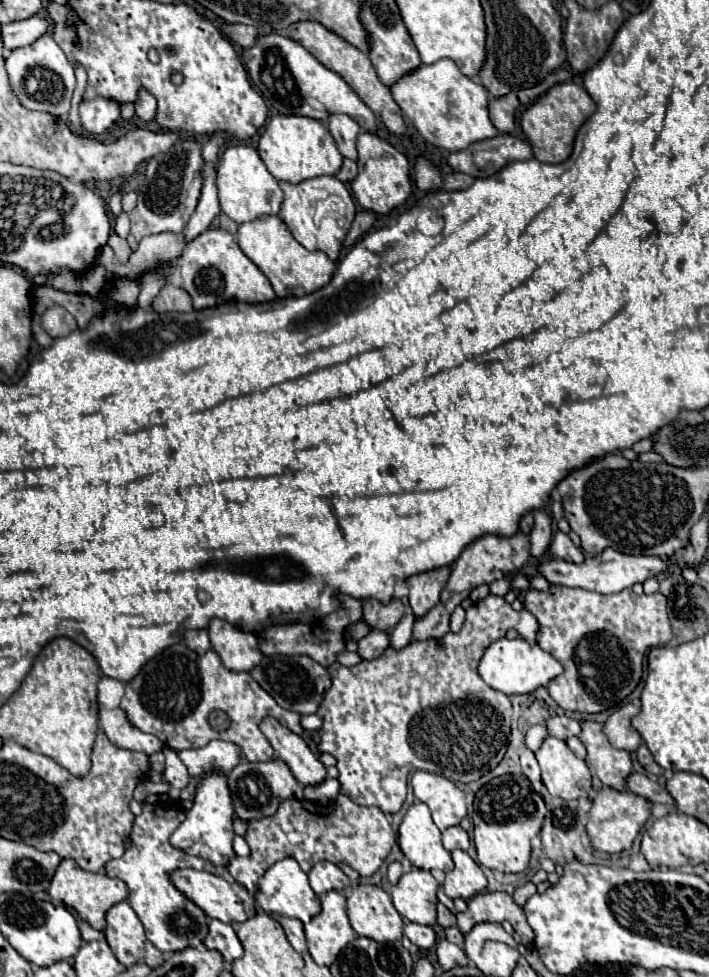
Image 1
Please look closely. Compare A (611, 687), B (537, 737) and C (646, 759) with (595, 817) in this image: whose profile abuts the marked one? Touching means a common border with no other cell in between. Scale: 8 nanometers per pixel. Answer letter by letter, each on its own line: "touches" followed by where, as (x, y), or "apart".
A: apart
B: apart
C: apart

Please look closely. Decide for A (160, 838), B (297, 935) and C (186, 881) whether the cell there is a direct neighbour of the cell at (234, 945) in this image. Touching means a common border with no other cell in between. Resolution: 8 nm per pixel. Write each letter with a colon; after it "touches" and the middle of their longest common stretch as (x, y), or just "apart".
A: touches (206, 935)
B: apart
C: touches (221, 921)

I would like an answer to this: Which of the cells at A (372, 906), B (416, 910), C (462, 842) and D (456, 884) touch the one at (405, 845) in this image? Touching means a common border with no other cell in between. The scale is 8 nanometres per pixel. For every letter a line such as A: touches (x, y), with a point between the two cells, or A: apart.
A: apart
B: touches (422, 869)
C: touches (443, 844)
D: touches (453, 864)

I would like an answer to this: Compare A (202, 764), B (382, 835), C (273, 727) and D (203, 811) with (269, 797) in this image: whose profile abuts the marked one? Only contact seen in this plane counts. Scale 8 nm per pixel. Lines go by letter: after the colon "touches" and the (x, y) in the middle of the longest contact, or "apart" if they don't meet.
A: touches (232, 769)
B: touches (277, 809)
C: touches (289, 771)
D: touches (230, 794)

